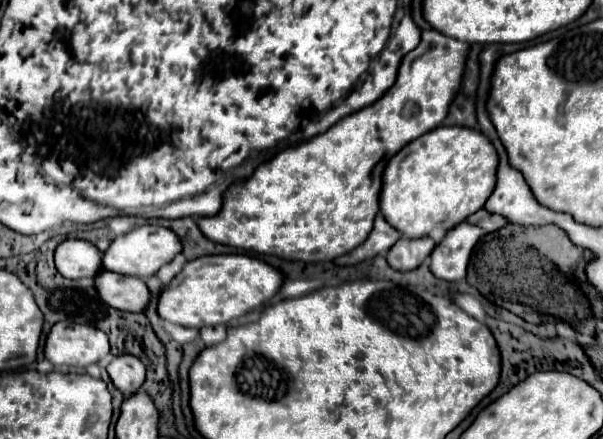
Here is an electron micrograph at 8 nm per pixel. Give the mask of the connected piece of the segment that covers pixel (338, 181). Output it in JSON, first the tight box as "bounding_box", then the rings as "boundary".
{"bounding_box":[196,30,470,262],"boundary":[[[436,30],[422,32],[422,44],[404,56],[398,78],[382,100],[346,116],[328,132],[276,154],[248,180],[234,184],[234,188],[226,192],[224,206],[216,216],[196,220],[200,230],[218,244],[272,254],[286,260],[320,262],[334,260],[350,252],[372,232],[374,218],[380,212],[382,174],[390,156],[400,152],[402,146],[410,144],[418,136],[438,128],[438,124],[442,124],[448,116],[450,104],[462,84],[462,68],[466,68],[468,52],[470,44],[462,40],[448,38]]]}

